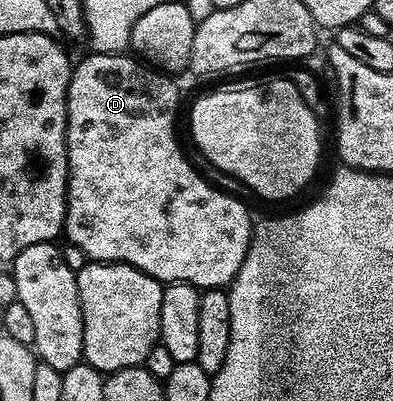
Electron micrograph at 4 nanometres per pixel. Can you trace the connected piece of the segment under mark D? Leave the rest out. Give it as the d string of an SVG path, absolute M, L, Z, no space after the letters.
M94 51L88 54L72 68L67 92L65 237L91 261L132 265L161 283L180 281L200 291L230 286L249 251L253 220L237 198L214 189L187 162L175 138L179 89L171 82L174 80L131 55Z

